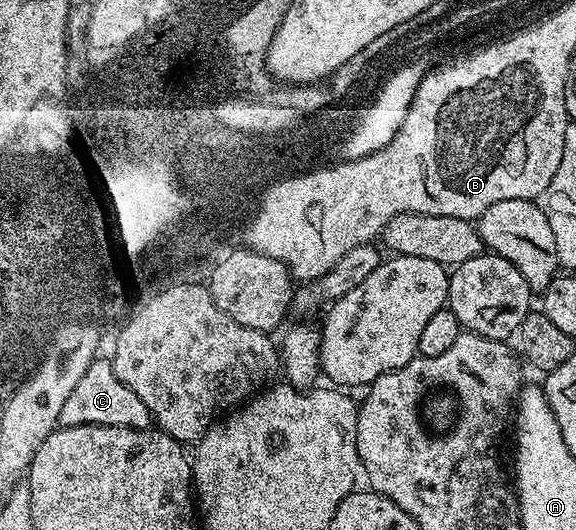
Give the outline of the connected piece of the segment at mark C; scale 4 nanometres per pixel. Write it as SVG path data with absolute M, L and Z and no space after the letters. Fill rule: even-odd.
M93 358L92 363L82 373L78 385L70 392L70 397L62 404L59 420L60 427L81 427L82 425L98 425L99 427L139 427L148 429L153 426L152 415L138 401L138 395L114 373L111 362L107 358Z

